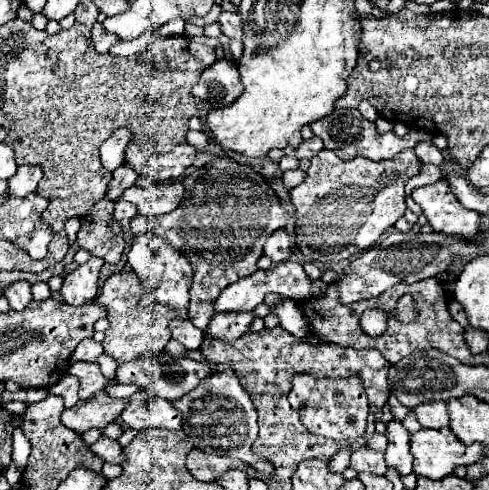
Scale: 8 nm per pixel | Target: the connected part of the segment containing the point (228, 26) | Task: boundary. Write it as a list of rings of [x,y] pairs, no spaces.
[[[221,12],[219,18],[217,18],[217,22],[219,22],[219,26],[221,26],[221,32],[223,32],[227,38],[235,38],[235,40],[243,40],[243,38],[245,38],[241,18],[239,18],[235,12]]]

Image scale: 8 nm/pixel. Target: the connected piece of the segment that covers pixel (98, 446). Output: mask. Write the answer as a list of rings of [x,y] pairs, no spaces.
[[[101,436],[95,444],[91,444],[91,450],[93,450],[99,458],[103,458],[105,462],[111,462],[111,464],[121,464],[121,462],[125,460],[119,442],[117,442],[117,440],[111,440],[111,438],[107,438],[107,436]]]

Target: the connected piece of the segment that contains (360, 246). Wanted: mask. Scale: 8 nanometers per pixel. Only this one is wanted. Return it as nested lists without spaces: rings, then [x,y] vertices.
[[[321,150],[307,170],[307,178],[291,190],[289,202],[295,210],[295,248],[303,252],[309,260],[315,262],[341,262],[351,258],[355,252],[375,246],[381,236],[403,216],[405,212],[405,184],[409,178],[419,174],[419,158],[415,150],[399,152],[389,160],[369,160],[369,158],[353,158],[349,162],[341,162],[335,152]]]

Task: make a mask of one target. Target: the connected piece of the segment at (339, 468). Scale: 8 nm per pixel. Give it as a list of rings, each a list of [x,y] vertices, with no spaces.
[[[341,450],[341,452],[337,452],[337,454],[331,458],[331,470],[335,470],[335,472],[343,472],[343,470],[349,466],[349,456],[351,456],[349,450]]]

